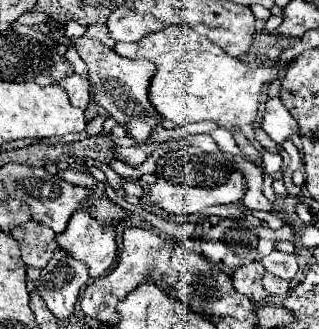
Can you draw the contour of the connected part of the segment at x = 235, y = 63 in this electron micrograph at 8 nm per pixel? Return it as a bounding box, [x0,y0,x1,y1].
[115,25,275,149]

